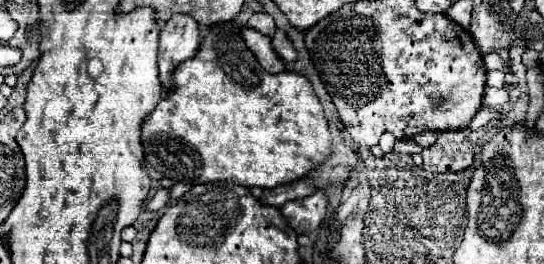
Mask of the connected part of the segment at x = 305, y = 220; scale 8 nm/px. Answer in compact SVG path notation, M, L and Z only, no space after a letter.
M317 190L315 194L307 196L307 198L287 202L281 208L281 212L297 234L309 234L309 232L317 230L321 226L321 222L325 220L327 206L329 206L327 194L323 190Z

